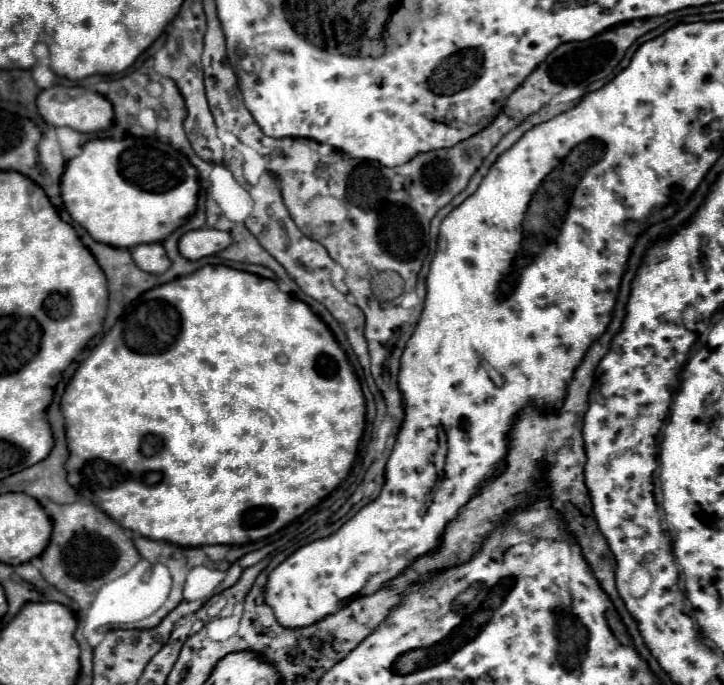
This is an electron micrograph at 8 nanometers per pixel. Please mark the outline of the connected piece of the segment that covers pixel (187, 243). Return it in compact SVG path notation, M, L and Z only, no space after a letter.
M193 229L187 231L185 235L181 235L179 239L179 253L189 259L189 261L197 261L201 257L219 253L221 249L231 245L231 235L219 229Z

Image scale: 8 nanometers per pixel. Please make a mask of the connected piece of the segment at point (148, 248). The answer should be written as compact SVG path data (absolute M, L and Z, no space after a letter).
M149 243L149 245L137 245L131 249L131 257L137 263L137 267L145 273L151 275L159 275L165 273L171 265L171 261L167 259L167 253L163 249L161 243Z

